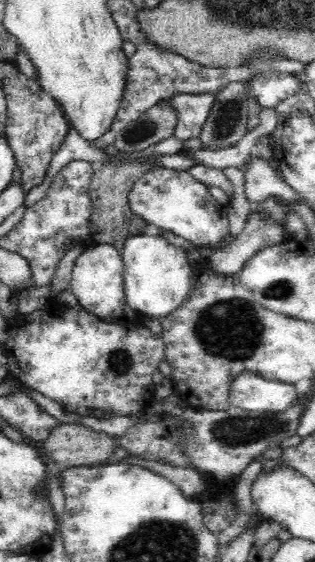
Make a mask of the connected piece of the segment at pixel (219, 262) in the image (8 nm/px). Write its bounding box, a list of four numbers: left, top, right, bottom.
[205,215,286,276]

